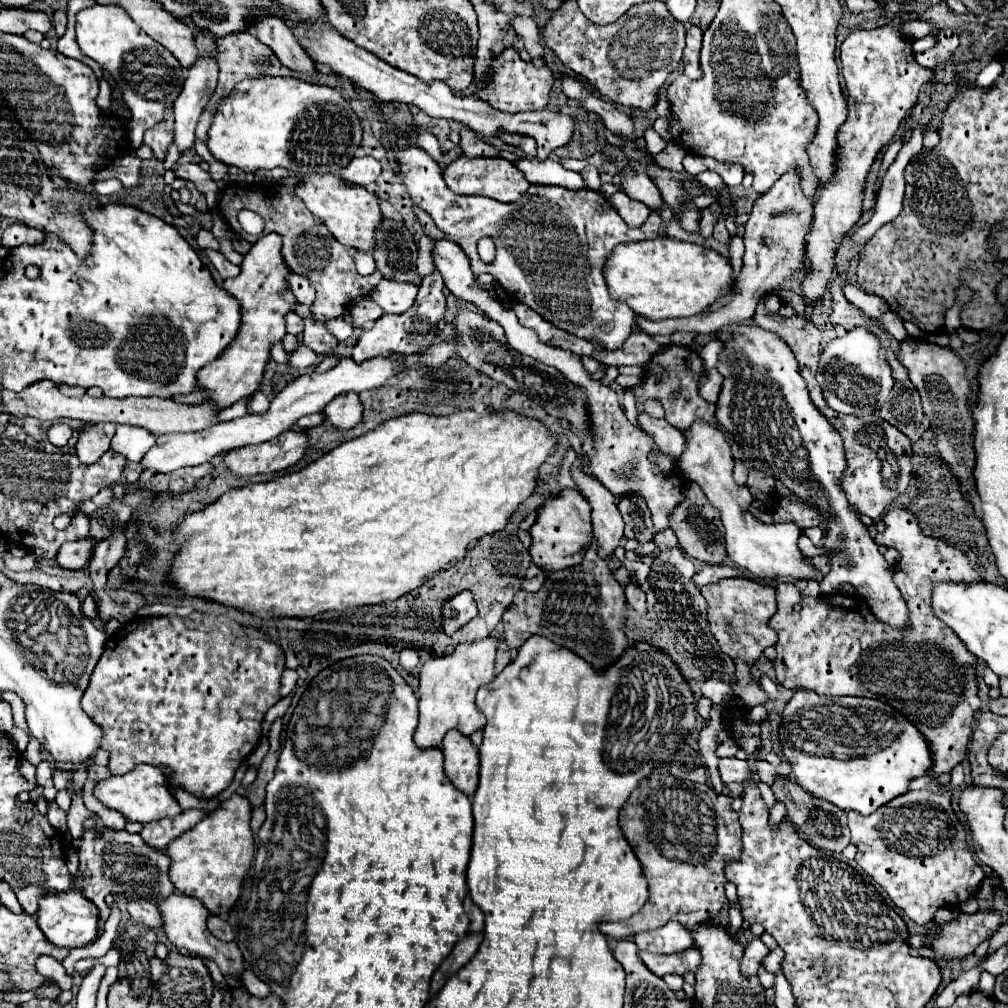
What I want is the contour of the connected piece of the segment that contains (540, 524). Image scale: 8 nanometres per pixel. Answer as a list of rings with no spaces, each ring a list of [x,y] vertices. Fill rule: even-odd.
[[[563,489],[557,497],[547,499],[545,505],[537,511],[537,521],[529,529],[529,535],[533,539],[529,553],[533,563],[545,571],[559,571],[581,563],[585,549],[593,541],[589,513],[591,513],[589,503],[575,489]]]

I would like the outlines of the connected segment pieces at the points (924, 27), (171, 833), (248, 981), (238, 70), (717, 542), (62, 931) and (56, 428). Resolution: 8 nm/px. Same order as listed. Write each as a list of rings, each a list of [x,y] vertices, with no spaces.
[[[909,21],[907,27],[903,27],[905,33],[911,35],[911,39],[919,39],[919,37],[925,37],[927,33],[935,31],[935,27],[931,27],[931,23],[927,21]]]
[[[189,809],[189,811],[183,811],[177,817],[171,817],[171,819],[151,821],[151,823],[145,823],[145,827],[141,831],[141,837],[149,845],[153,845],[157,849],[165,849],[175,837],[189,831],[201,817],[203,815],[199,815],[195,809]]]
[[[245,971],[245,975],[241,975],[243,977],[243,985],[245,985],[245,989],[251,993],[251,995],[255,995],[255,997],[269,997],[271,995],[271,989],[269,989],[269,985],[267,983],[263,983],[253,971]]]
[[[239,31],[239,33],[231,33],[227,35],[227,39],[219,39],[217,45],[221,47],[221,55],[219,55],[219,83],[217,83],[217,89],[215,89],[215,97],[211,98],[211,101],[205,107],[203,113],[197,124],[197,141],[201,143],[207,143],[207,131],[211,127],[212,117],[216,108],[216,105],[225,99],[225,95],[229,95],[229,91],[233,91],[233,87],[247,79],[247,77],[263,77],[263,75],[281,75],[279,69],[281,69],[281,63],[277,61],[275,53],[257,41],[255,35],[249,35],[247,31]]]
[[[691,483],[685,491],[685,499],[673,509],[673,513],[669,515],[669,525],[671,529],[677,533],[679,545],[683,547],[683,551],[689,557],[695,557],[699,561],[711,563],[711,565],[721,565],[727,559],[727,551],[725,551],[725,539],[723,539],[723,523],[719,513],[709,505],[705,493],[701,491],[701,487],[697,487],[695,483]]]
[[[77,891],[61,895],[43,895],[41,909],[37,911],[37,923],[45,937],[57,947],[87,947],[99,937],[99,909],[93,905],[93,901],[89,901]]]
[[[56,423],[51,425],[47,437],[49,437],[49,441],[51,441],[55,447],[63,447],[63,445],[67,445],[67,441],[69,441],[72,433],[73,429],[68,424]]]

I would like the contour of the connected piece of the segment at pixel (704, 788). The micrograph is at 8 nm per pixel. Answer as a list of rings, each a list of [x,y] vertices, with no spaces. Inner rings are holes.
[[[665,769],[651,773],[631,793],[631,797],[619,811],[619,823],[633,851],[637,853],[637,859],[641,861],[643,873],[649,883],[649,899],[645,907],[631,919],[601,923],[599,931],[603,931],[603,935],[615,941],[623,941],[641,931],[655,931],[669,921],[679,921],[687,931],[695,931],[697,927],[707,925],[719,917],[725,903],[729,903],[729,899],[725,897],[725,865],[741,859],[741,825],[737,821],[737,811],[731,809],[731,801],[733,797],[719,795],[705,783],[677,779]]]

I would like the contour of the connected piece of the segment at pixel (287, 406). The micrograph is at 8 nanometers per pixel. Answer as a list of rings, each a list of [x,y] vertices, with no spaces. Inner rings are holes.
[[[449,337],[449,339],[443,339],[443,341],[437,341],[433,343],[431,347],[427,347],[425,351],[421,353],[415,353],[415,355],[397,355],[397,353],[391,353],[387,357],[375,357],[375,359],[367,359],[367,361],[361,361],[361,363],[355,363],[351,357],[345,357],[341,359],[331,371],[327,373],[307,373],[307,375],[299,375],[295,381],[291,381],[273,401],[271,401],[271,407],[267,413],[263,415],[253,415],[253,413],[247,413],[239,419],[233,419],[233,421],[225,421],[225,423],[217,423],[217,425],[211,425],[203,431],[197,431],[197,433],[185,433],[185,435],[159,435],[155,445],[149,449],[147,455],[143,455],[143,459],[139,461],[143,469],[153,469],[155,473],[165,473],[165,471],[177,471],[179,467],[187,467],[187,465],[199,465],[199,463],[207,463],[211,461],[213,457],[221,455],[221,453],[227,453],[231,449],[237,449],[237,447],[245,447],[245,445],[253,445],[253,443],[263,443],[263,441],[269,441],[277,435],[281,435],[283,431],[291,429],[293,423],[303,417],[303,415],[309,415],[309,413],[321,413],[325,409],[325,405],[341,395],[341,393],[349,393],[349,391],[367,391],[367,389],[377,389],[381,387],[387,379],[391,377],[397,377],[399,373],[407,371],[407,369],[413,369],[417,365],[425,365],[425,367],[439,367],[443,365],[447,359],[451,359],[457,351],[457,339],[455,337]]]

